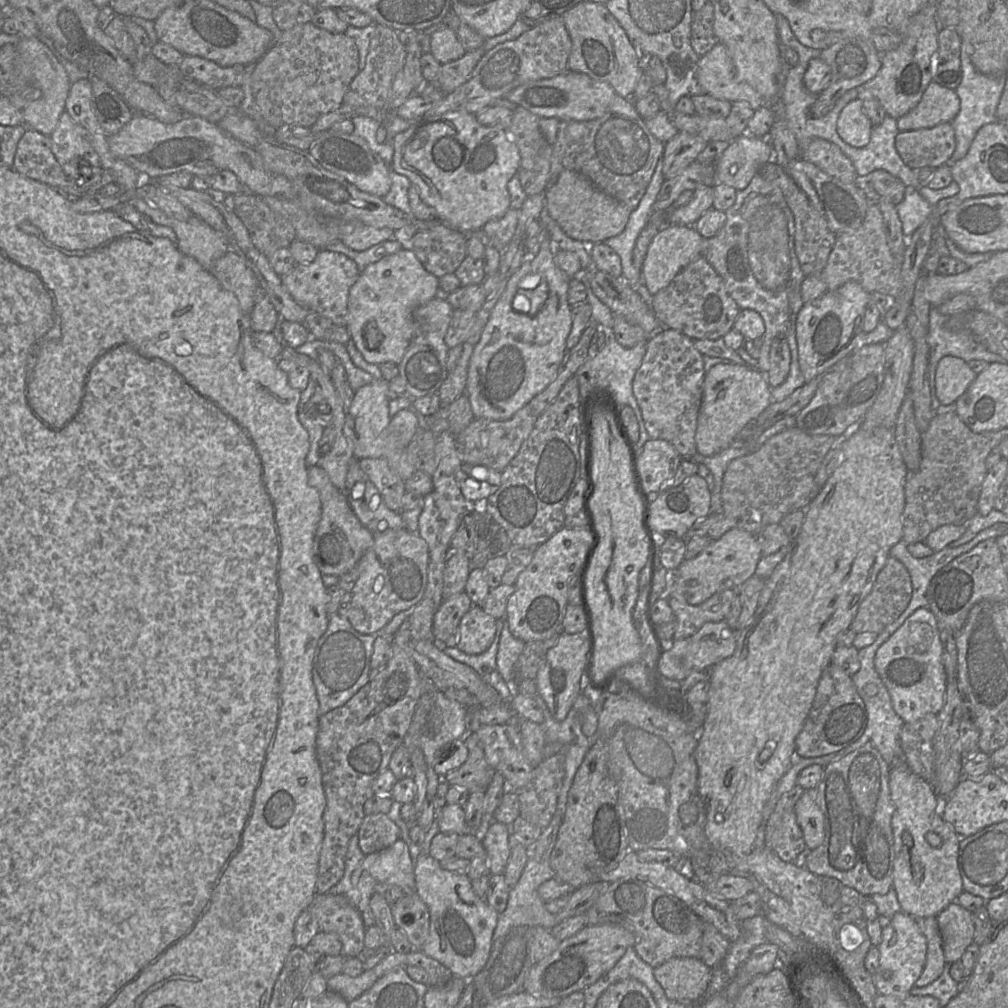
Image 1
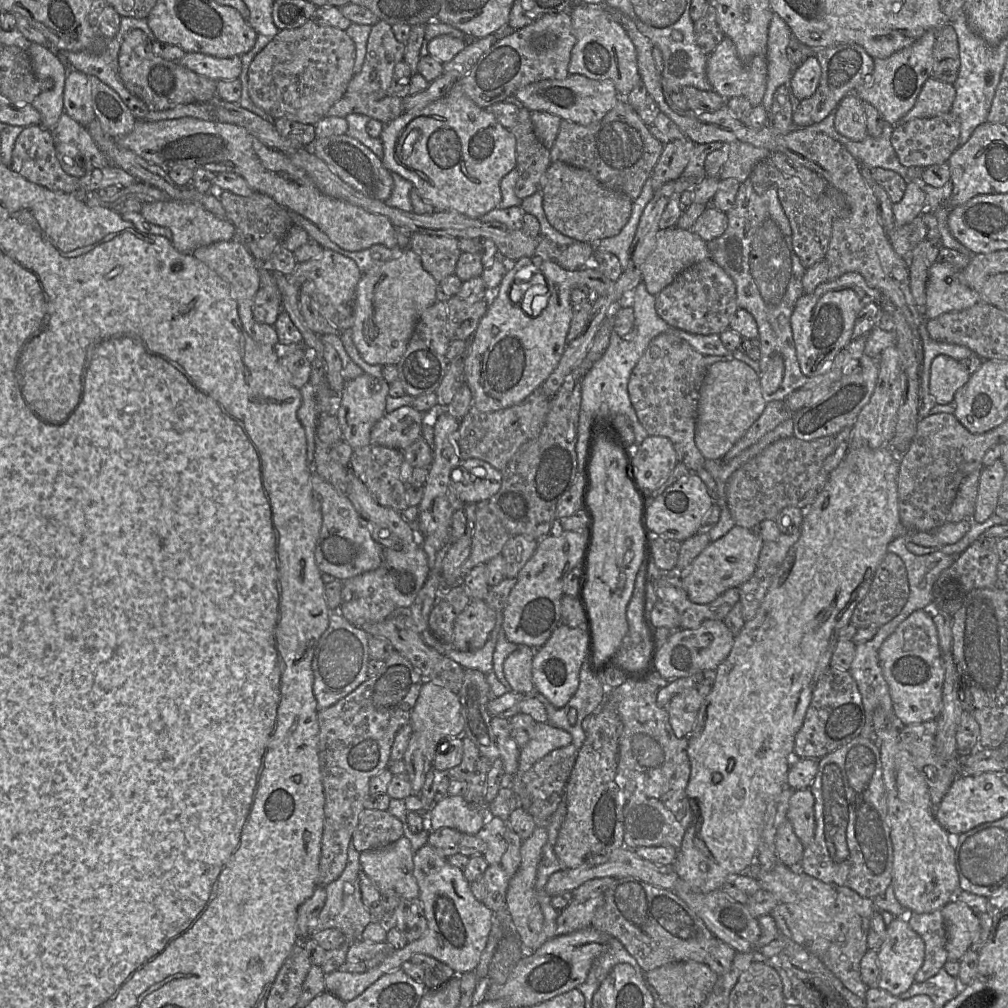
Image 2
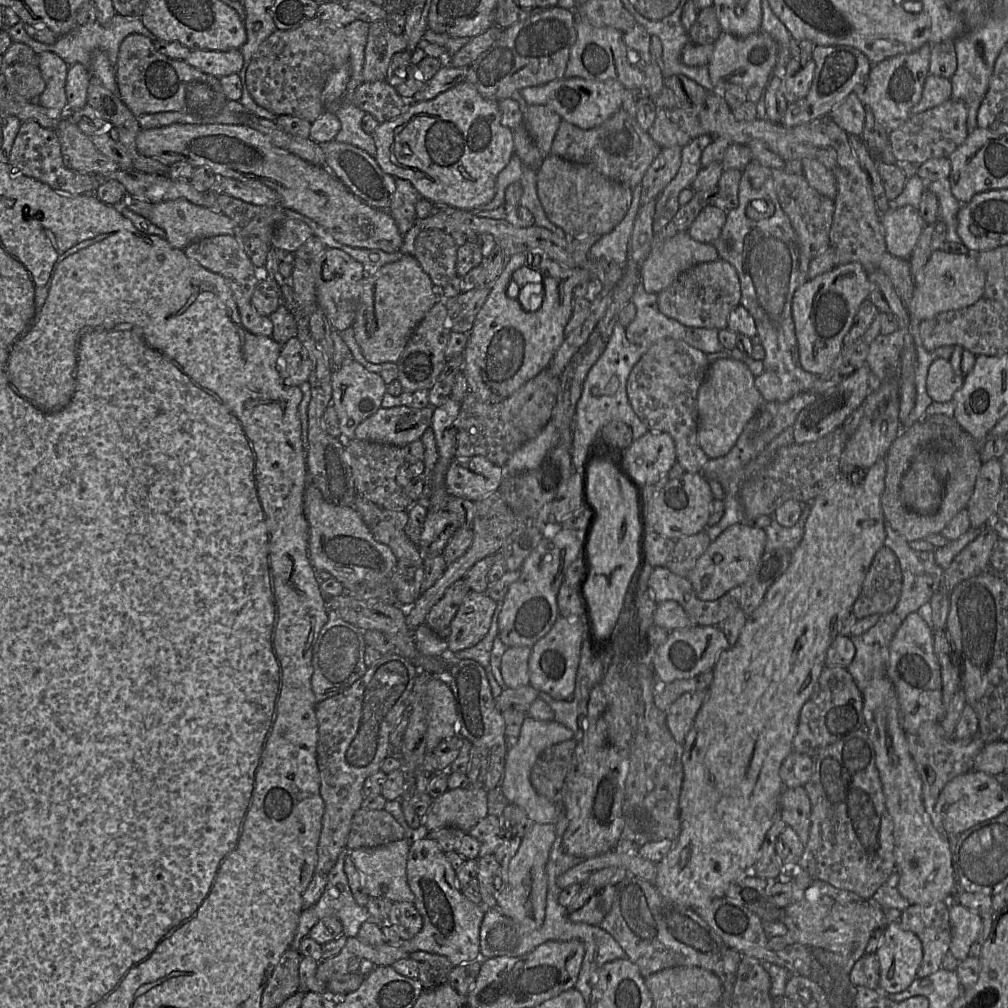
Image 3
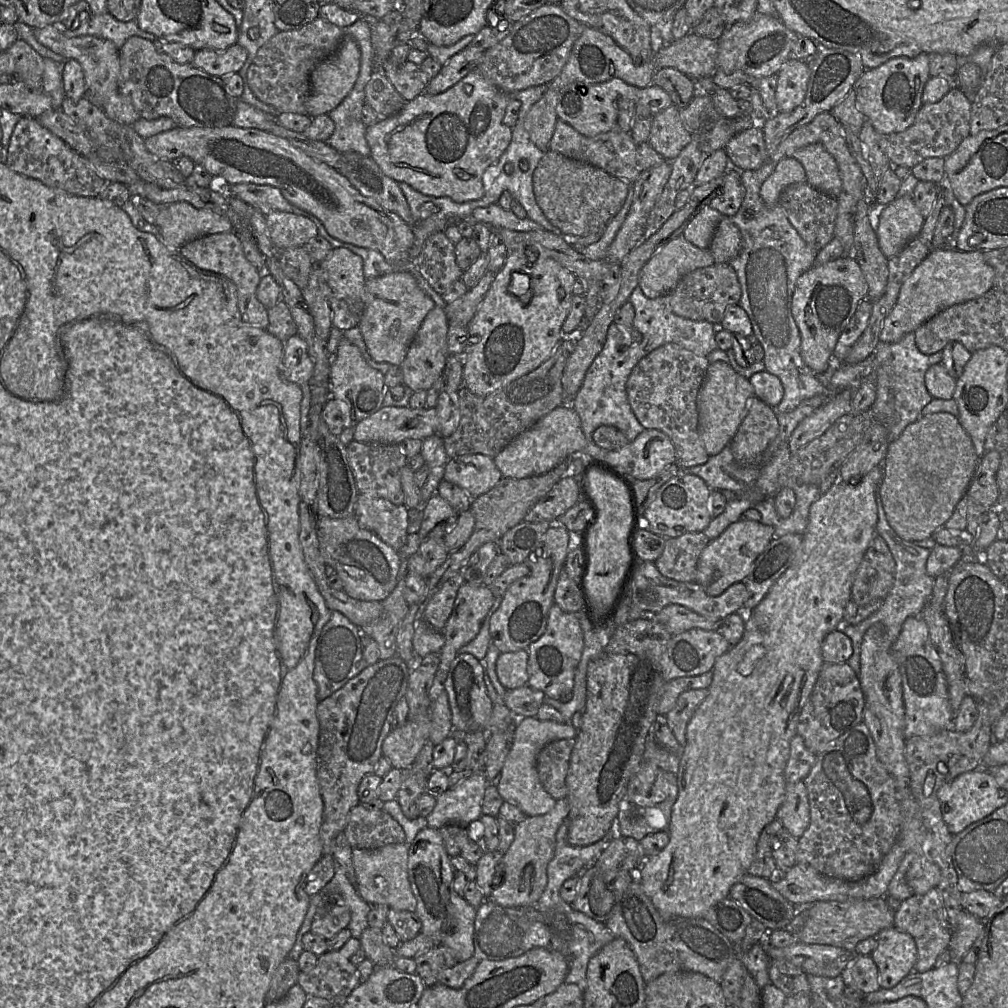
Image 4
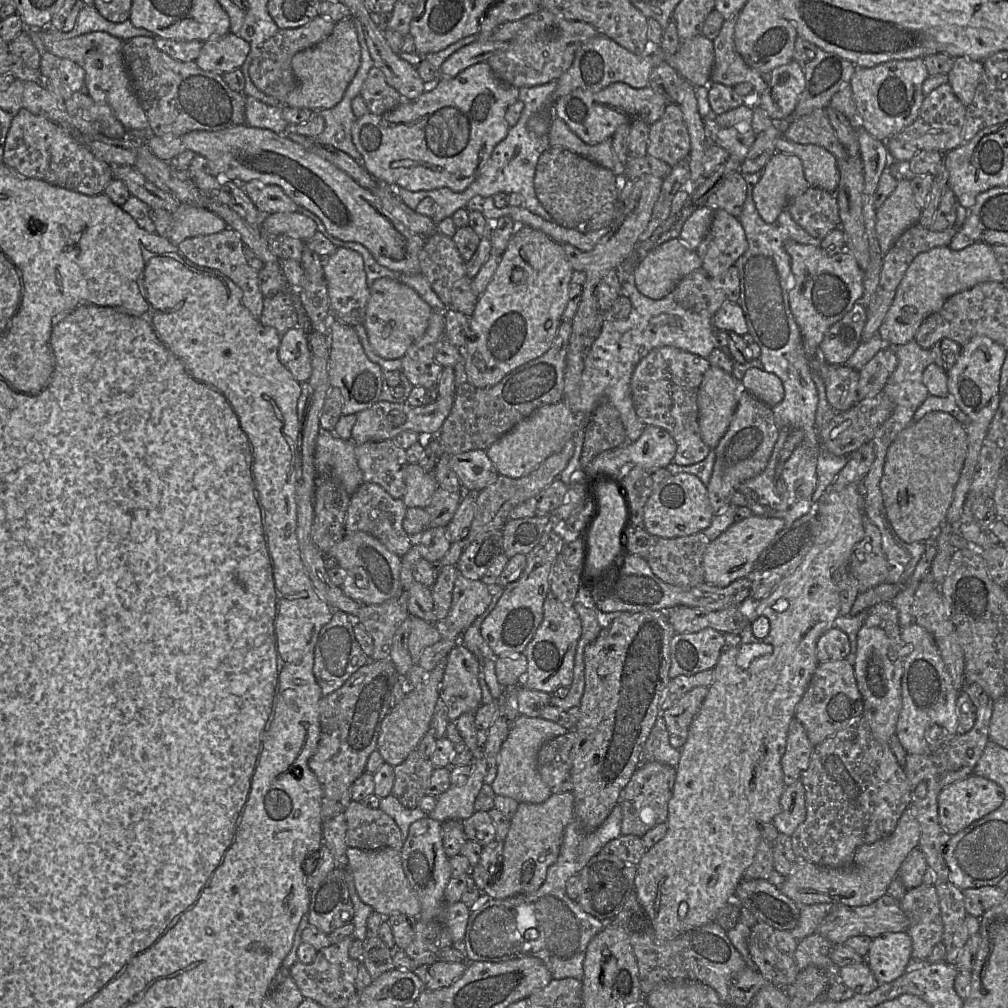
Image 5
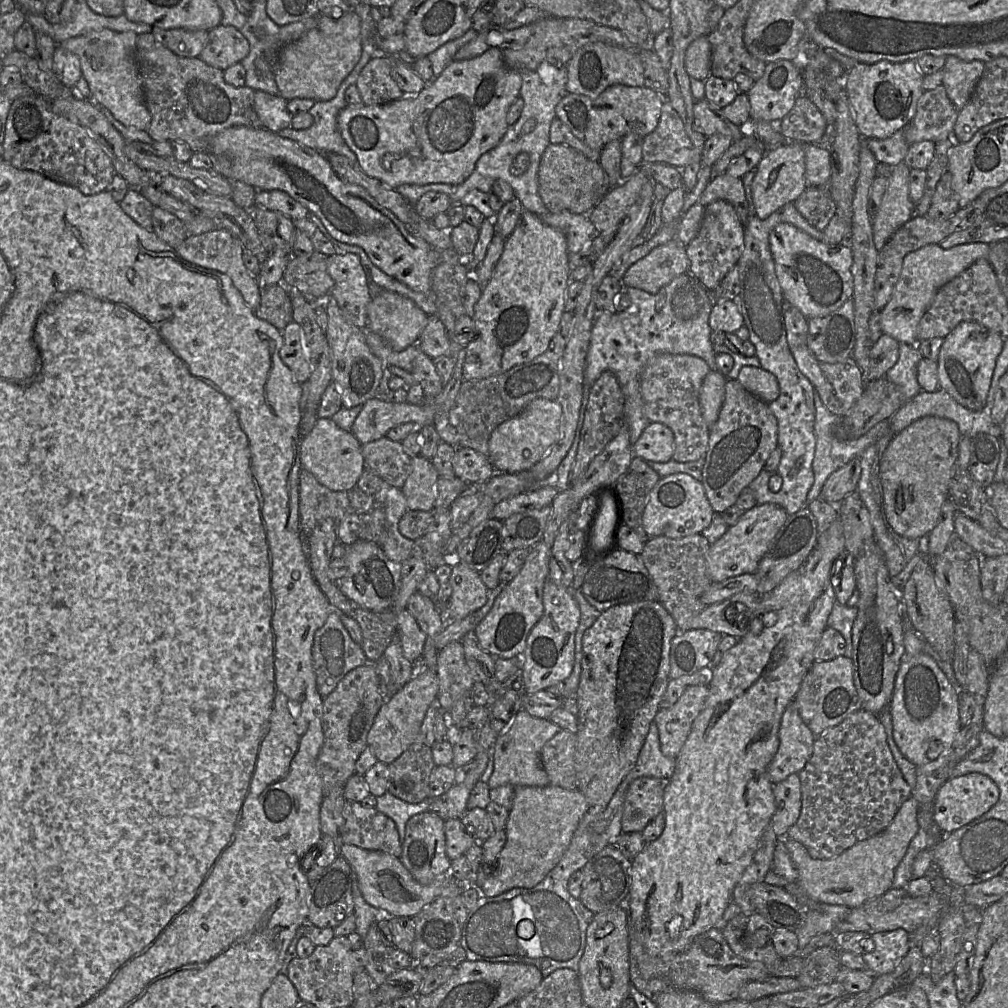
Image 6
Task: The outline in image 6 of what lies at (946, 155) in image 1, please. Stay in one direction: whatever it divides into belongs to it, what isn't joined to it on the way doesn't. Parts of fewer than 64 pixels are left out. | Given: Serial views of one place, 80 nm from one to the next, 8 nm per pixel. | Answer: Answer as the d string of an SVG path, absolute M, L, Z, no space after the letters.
M943 84L924 91L913 119L904 128L907 144L910 146L925 140L936 143L953 138L958 113Z

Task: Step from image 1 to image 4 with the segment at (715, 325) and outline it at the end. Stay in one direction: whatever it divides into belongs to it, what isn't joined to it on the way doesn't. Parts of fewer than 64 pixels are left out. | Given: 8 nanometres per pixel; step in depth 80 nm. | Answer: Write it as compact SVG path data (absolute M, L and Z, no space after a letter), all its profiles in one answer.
M729 263L713 264L686 274L665 296L667 305L677 316L719 326L727 307L739 303L741 287L737 274Z

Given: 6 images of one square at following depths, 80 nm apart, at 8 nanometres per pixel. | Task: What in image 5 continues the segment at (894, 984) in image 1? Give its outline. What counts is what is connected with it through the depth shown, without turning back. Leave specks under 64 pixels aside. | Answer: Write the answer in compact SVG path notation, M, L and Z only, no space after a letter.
M906 931L880 934L872 938L865 961L880 984L891 982L913 961L912 940Z

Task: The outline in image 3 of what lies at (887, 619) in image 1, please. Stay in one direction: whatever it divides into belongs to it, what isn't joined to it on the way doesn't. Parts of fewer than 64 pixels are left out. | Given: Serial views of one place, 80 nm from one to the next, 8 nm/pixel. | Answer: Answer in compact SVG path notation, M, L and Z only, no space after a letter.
M884 545L876 554L852 612L858 620L892 612L901 596L903 575L894 551Z

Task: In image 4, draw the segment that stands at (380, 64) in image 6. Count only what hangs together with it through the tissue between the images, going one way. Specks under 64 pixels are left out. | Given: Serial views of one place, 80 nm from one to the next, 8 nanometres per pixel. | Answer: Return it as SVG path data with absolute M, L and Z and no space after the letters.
M382 71L372 72L365 85L365 103L374 110L378 120L397 114L406 102Z

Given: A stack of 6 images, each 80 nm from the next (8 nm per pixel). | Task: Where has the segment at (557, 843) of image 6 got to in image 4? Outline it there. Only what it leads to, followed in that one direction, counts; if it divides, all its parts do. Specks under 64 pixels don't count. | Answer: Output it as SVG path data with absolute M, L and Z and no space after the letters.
M566 797L556 800L555 806L548 813L527 816L514 825L514 840L502 857L502 884L493 889L490 896L493 902L503 907L516 908L531 906L539 900L547 883L547 865L554 856L556 833L568 814Z

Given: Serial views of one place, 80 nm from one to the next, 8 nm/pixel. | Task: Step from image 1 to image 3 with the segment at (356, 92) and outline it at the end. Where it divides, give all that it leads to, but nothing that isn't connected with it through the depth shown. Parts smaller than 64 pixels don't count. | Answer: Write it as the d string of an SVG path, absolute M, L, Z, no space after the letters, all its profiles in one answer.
M385 20L371 23L365 48L363 81L386 80L393 55L406 49L407 39L404 34L394 34Z

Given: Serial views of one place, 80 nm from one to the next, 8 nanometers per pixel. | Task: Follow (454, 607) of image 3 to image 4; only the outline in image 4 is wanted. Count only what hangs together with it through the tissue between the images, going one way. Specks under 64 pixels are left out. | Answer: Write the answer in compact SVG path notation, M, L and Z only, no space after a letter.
M457 572L445 581L429 598L423 613L423 619L435 630L443 631L449 619L457 592L465 583L464 577Z

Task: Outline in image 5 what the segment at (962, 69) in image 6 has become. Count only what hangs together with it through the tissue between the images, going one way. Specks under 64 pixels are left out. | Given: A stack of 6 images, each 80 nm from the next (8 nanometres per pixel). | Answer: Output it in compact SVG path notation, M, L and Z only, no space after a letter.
M954 57L953 67L947 74L948 84L965 106L971 103L982 73L982 61Z

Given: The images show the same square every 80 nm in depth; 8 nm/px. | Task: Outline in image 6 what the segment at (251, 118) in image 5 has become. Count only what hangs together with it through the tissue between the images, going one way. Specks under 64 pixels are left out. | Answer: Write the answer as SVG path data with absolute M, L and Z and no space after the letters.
M255 91L254 110L262 128L273 133L289 128L293 115L287 109L288 101L279 94L271 95L264 91Z

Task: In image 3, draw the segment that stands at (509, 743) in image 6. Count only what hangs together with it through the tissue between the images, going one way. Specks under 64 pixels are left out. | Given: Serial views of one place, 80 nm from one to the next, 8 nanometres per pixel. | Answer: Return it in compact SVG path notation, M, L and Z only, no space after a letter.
M526 715L519 737L513 743L510 743L506 754L504 781L501 789L509 802L522 808L534 823L556 824L560 813L563 811L563 805L551 802L535 791L530 781L531 769L545 749L572 738L574 738L574 733L565 725L555 720L537 720Z

